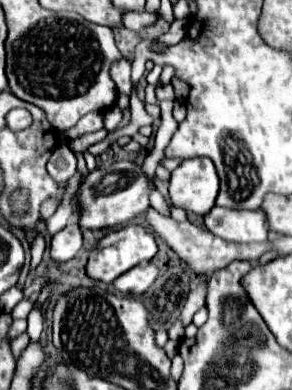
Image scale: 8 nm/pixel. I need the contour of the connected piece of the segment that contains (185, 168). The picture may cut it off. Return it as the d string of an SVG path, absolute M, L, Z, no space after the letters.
M207 157L185 159L169 181L169 195L175 207L193 211L197 215L209 213L219 193L219 177L213 161Z

